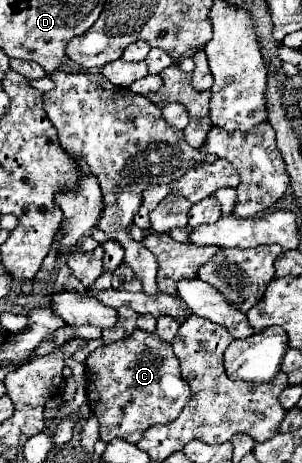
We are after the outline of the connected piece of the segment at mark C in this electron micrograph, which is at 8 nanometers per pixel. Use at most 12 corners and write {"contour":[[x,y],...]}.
{"contour":[[157,333],[87,357],[99,437],[137,443],[189,401]]}

